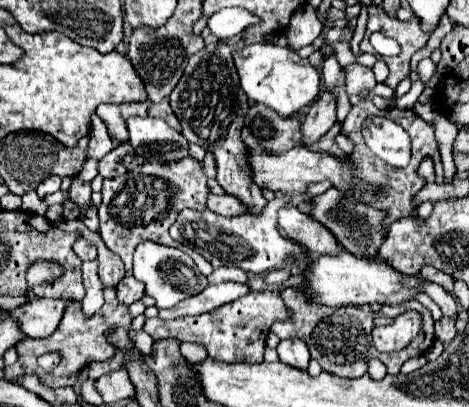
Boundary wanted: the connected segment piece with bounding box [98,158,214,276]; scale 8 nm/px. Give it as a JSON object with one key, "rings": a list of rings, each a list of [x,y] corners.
{"rings":[[[184,158],[176,164],[144,162],[138,168],[126,172],[124,176],[104,180],[102,204],[98,206],[100,234],[106,246],[122,258],[122,262],[126,264],[126,270],[132,270],[132,252],[136,244],[144,240],[156,240],[158,244],[180,248],[194,258],[198,270],[204,276],[208,276],[214,270],[212,264],[206,262],[196,250],[172,240],[168,234],[170,224],[174,224],[174,220],[184,208],[202,210],[206,208],[208,196],[210,196],[210,188],[208,188],[208,178],[204,174],[202,162],[194,158]]]}

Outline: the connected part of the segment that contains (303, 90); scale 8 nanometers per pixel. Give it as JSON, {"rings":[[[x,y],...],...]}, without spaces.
{"rings":[[[254,44],[242,48],[234,56],[234,64],[240,74],[242,90],[248,94],[248,98],[272,108],[282,118],[300,114],[306,106],[316,102],[322,88],[318,70],[314,70],[306,58],[300,58],[290,48],[282,48],[278,44]]]}

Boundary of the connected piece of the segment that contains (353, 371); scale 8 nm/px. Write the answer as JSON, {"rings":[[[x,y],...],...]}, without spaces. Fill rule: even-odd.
{"rings":[[[286,288],[282,290],[282,300],[286,304],[286,310],[290,314],[288,320],[278,320],[272,324],[272,332],[278,338],[302,338],[314,360],[320,362],[322,370],[340,378],[360,378],[366,374],[368,370],[368,360],[370,358],[378,358],[386,364],[390,374],[398,374],[400,366],[412,358],[412,356],[422,356],[432,344],[434,344],[434,320],[428,314],[428,318],[424,318],[424,326],[420,332],[420,338],[416,338],[408,348],[400,350],[400,352],[392,352],[392,354],[384,354],[378,352],[376,348],[372,348],[372,328],[374,328],[374,318],[376,312],[370,310],[368,304],[364,306],[326,306],[320,302],[312,302],[306,294],[304,288]]]}

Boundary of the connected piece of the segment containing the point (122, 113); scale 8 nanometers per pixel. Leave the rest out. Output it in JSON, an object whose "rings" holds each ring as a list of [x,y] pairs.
{"rings":[[[140,102],[140,104],[100,104],[96,114],[106,124],[112,140],[126,142],[128,140],[128,126],[126,120],[130,116],[146,116],[146,110],[152,102]]]}

